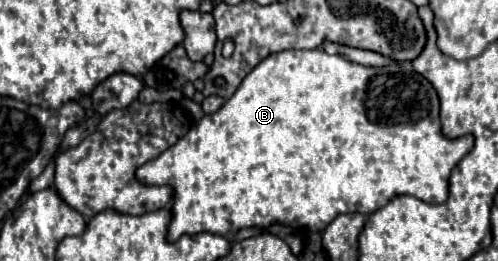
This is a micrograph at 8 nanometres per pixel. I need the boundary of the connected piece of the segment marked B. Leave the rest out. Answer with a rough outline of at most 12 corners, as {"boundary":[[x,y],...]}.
{"boundary":[[262,59],[136,171],[168,239],[448,199],[410,63]]}

